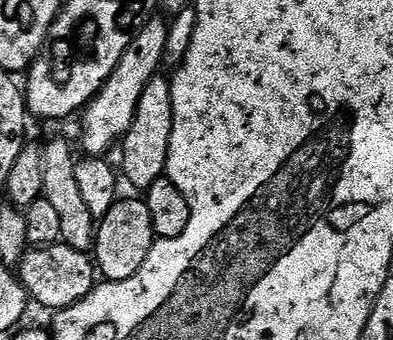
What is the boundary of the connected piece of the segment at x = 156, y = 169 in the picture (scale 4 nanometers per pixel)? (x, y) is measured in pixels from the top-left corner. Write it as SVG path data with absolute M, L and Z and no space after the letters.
M159 73L155 75L152 81L148 81L148 85L144 85L144 93L140 93L140 105L136 105L136 113L134 114L132 125L128 128L128 130L126 130L125 135L123 135L120 140L120 148L122 147L122 167L120 163L121 174L124 176L125 182L127 179L127 181L130 182L136 190L138 190L135 191L138 193L144 193L147 191L155 181L163 178L166 173L166 162L168 161L168 141L172 141L172 89L170 88L170 79L167 78L167 76L164 77L164 75L165 74Z

